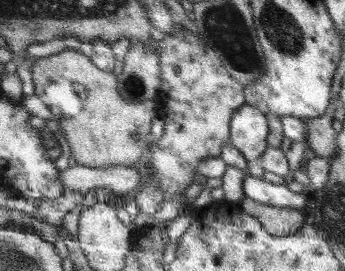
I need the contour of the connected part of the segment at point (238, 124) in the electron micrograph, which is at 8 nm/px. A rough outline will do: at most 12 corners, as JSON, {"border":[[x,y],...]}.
{"border":[[247,103],[230,120],[230,142],[247,161],[269,144],[269,118]]}

